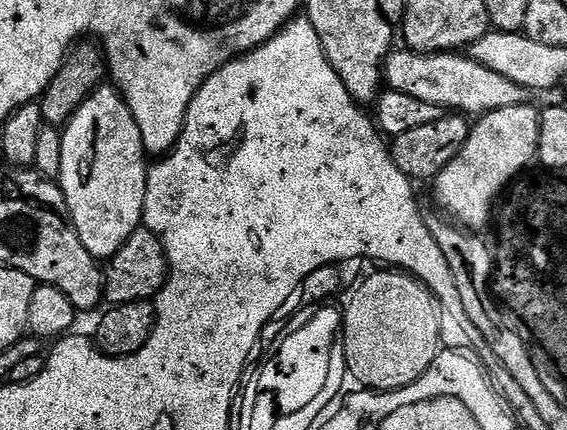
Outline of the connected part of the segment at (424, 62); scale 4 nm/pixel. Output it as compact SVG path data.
M407 47L397 48L389 53L384 63L384 80L393 93L414 95L414 99L434 103L434 107L442 111L459 111L464 115L483 115L498 111L498 107L523 105L530 96L528 89L506 79L506 75L498 75L498 71L492 71L471 55L460 51L415 53Z

